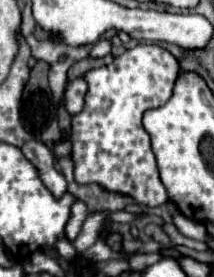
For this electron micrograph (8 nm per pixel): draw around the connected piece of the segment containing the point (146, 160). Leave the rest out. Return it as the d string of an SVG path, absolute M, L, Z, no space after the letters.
M136 45L114 57L110 65L86 75L86 105L82 113L72 117L72 161L78 183L98 183L108 191L122 191L150 207L168 201L168 193L158 177L150 137L142 127L142 113L170 99L178 71L178 61L166 49Z

